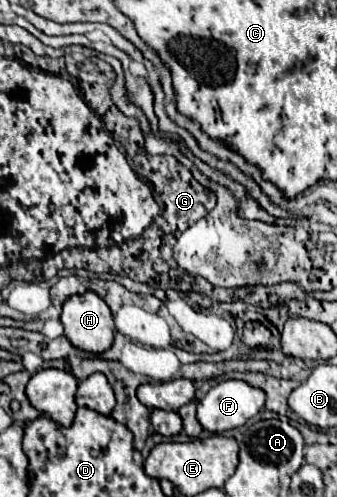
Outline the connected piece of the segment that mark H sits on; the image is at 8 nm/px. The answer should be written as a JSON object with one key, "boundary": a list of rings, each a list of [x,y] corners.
{"boundary":[[[94,291],[72,295],[62,305],[64,335],[82,351],[104,353],[112,345],[114,317],[106,301]]]}

